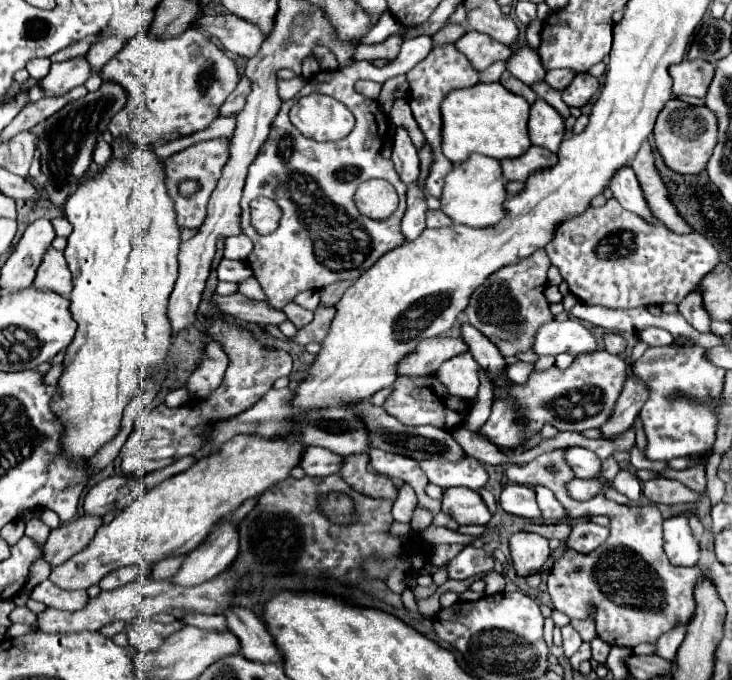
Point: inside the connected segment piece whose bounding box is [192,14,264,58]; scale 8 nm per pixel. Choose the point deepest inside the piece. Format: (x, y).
(238, 35)

